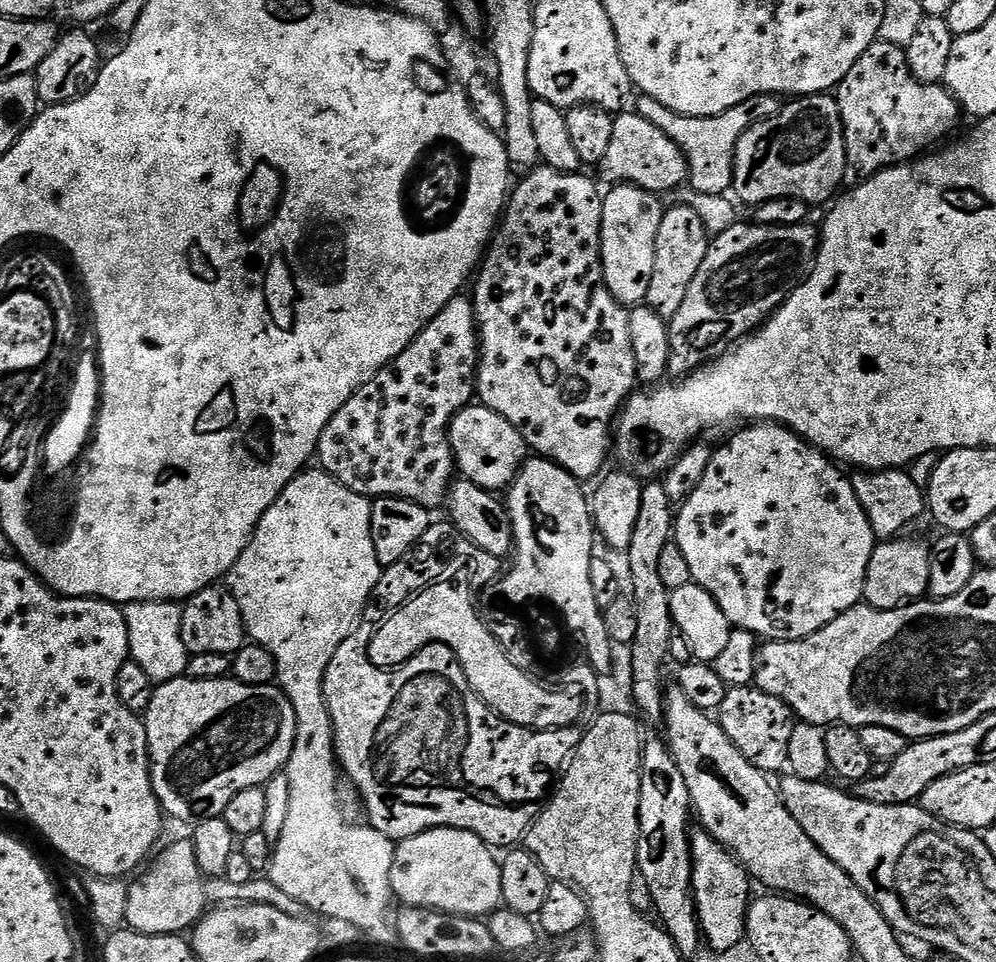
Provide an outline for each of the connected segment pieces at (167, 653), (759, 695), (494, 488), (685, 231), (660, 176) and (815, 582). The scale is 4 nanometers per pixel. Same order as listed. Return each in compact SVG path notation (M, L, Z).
M143 600L123 605L128 631L128 655L152 680L153 685L165 684L168 680L181 679L188 670L190 653L180 634L181 605L167 600Z
M729 688L722 706L718 709L718 719L726 738L738 746L738 750L765 774L783 773L788 768L790 754L790 734L794 717L792 708L786 702L766 694L760 688Z
M483 406L463 408L452 420L448 429L448 441L452 444L454 464L459 475L465 480L472 480L477 486L493 494L499 493L499 488L500 491L507 489L526 458L526 445L522 434L518 434L518 430L514 426L510 426L510 422L506 422L506 418L502 418L502 414Z
M673 204L673 208L669 207L665 211L662 226L658 226L658 242L654 250L654 275L650 278L650 290L646 301L649 308L656 311L665 321L678 314L679 308L682 307L682 298L686 298L686 290L690 282L694 282L694 274L698 274L698 266L702 266L702 258L706 258L706 250L710 243L710 233L706 230L702 218L698 218L698 210L694 210L688 204Z
M624 110L612 121L612 133L606 154L602 161L602 169L612 182L627 182L657 194L665 194L671 188L679 189L680 183L689 179L688 160L682 150L654 122L646 122L634 110Z
M752 422L736 431L740 430L741 432L734 433L720 449L717 447L713 451L710 466L706 466L706 474L702 474L702 482L694 490L694 494L690 494L690 498L686 498L684 503L679 505L674 516L674 543L685 556L693 581L706 589L714 602L718 602L718 606L722 606L722 614L726 614L733 628L745 628L757 638L768 642L801 640L822 630L822 626L838 618L838 614L850 610L864 600L864 583L868 577L870 558L878 541L866 518L866 510L862 510L856 492L852 489L851 479L847 475L844 477L835 468L837 465L819 448L813 448L808 441L785 428L783 424L775 422Z

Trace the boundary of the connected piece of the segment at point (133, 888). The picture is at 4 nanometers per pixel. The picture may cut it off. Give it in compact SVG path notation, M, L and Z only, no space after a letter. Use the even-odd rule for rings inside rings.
M191 839L176 840L162 848L155 853L151 863L135 877L137 880L128 884L124 919L131 931L155 936L174 936L187 933L204 915L206 880L200 875Z

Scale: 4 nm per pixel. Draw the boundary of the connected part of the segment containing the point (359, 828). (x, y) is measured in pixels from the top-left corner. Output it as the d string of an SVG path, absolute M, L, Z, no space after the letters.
M305 470L291 480L282 490L280 497L266 510L266 514L258 522L256 529L252 531L252 537L248 539L248 544L242 550L240 557L228 572L226 577L227 591L232 593L234 602L238 604L238 610L244 623L244 631L247 639L254 644L260 644L272 655L276 663L276 680L281 692L284 692L294 710L296 719L296 737L294 738L292 753L286 765L286 775L290 788L290 808L286 810L286 826L278 834L278 839L274 844L274 851L270 857L270 863L266 869L267 875L272 875L272 880L276 883L276 888L280 892L285 892L292 900L297 900L300 904L305 904L312 912L317 912L320 918L340 918L343 921L352 922L365 937L372 936L375 932L389 931L390 924L384 919L388 916L388 903L393 903L392 883L390 882L390 870L392 869L392 858L396 853L396 844L383 836L377 828L365 826L363 823L351 824L344 817L344 812L340 809L340 796L336 793L336 772L338 776L338 761L334 751L334 741L332 738L332 719L328 713L328 707L324 701L324 675L326 666L330 658L334 658L334 650L338 650L340 643L349 636L357 627L356 619L360 616L360 611L364 608L364 602L369 600L370 595L377 589L376 577L378 575L378 561L374 542L370 534L370 514L372 513L372 500L362 494L354 494L342 482L338 482L334 477L329 476L323 470Z

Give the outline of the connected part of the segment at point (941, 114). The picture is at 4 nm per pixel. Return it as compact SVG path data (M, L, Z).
M877 39L854 62L854 66L850 66L850 74L846 74L846 78L842 78L842 82L836 85L834 95L844 131L849 177L867 178L883 168L893 168L895 164L906 164L917 159L921 154L927 153L933 147L931 144L942 139L962 117L960 105L947 88L915 80L912 71L908 69L904 48L888 44L882 39Z

